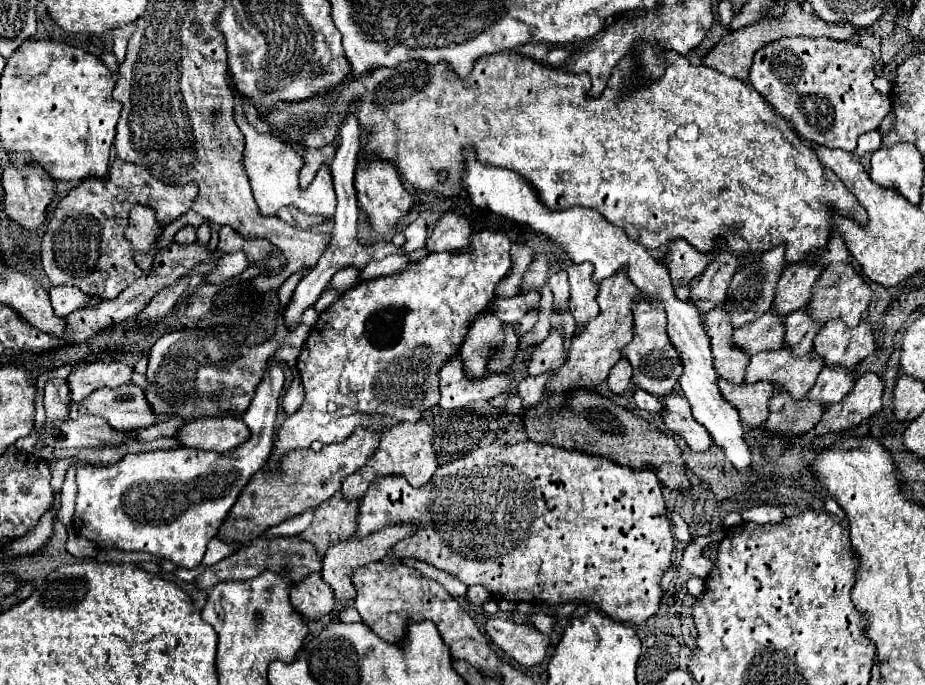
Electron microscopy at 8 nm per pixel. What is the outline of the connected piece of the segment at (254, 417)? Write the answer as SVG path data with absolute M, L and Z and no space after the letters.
M279 364L269 366L251 406L241 416L251 430L251 438L227 454L173 448L125 454L111 466L77 466L75 532L103 548L147 552L183 568L197 568L207 542L217 534L239 492L267 462L283 380Z

